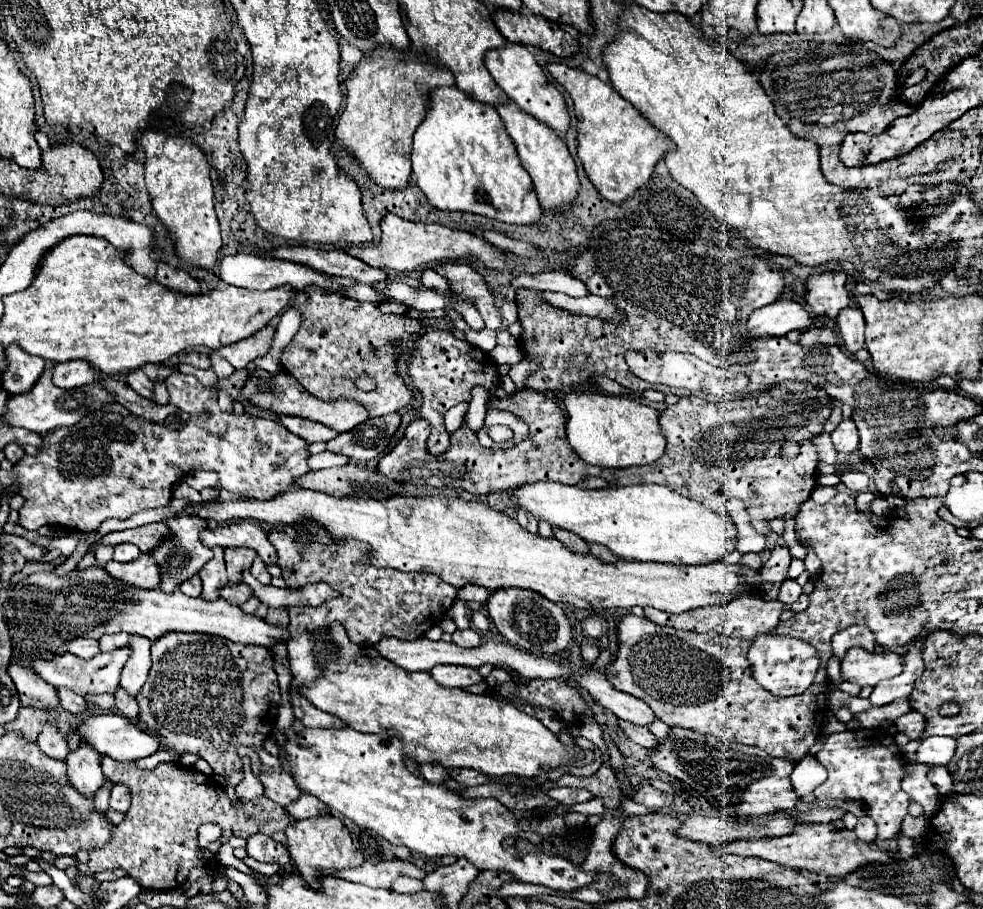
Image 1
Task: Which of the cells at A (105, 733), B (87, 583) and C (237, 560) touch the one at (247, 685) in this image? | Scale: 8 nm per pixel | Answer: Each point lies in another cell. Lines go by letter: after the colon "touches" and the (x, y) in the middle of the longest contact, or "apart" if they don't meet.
A: touches (159, 737)
B: touches (213, 635)
C: apart

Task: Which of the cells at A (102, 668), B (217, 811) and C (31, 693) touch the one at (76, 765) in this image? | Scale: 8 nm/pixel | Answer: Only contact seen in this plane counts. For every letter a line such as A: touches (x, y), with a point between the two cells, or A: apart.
A: apart
B: touches (101, 769)
C: apart

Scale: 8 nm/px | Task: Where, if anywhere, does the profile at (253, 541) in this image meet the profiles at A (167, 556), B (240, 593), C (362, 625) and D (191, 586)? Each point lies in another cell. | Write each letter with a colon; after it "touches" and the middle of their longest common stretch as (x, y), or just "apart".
A: touches (200, 539)
B: apart
C: touches (272, 548)
D: apart

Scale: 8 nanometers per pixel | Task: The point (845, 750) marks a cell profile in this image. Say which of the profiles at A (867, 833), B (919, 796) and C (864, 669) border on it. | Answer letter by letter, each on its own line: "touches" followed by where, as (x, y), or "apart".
A: touches (875, 824)
B: touches (901, 786)
C: apart

